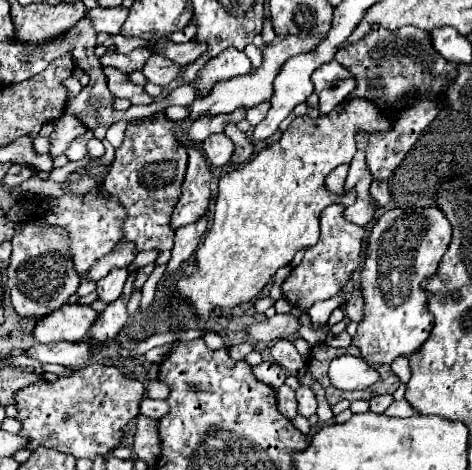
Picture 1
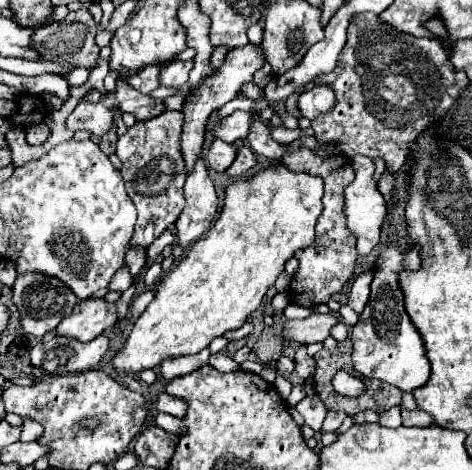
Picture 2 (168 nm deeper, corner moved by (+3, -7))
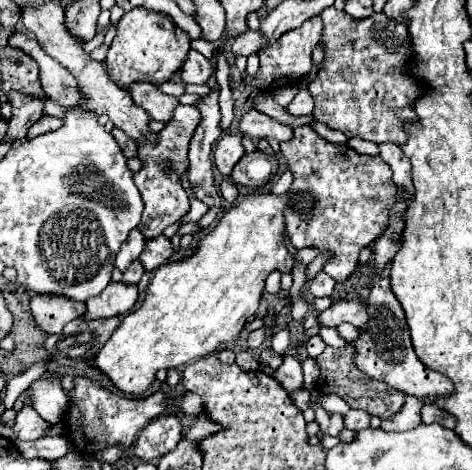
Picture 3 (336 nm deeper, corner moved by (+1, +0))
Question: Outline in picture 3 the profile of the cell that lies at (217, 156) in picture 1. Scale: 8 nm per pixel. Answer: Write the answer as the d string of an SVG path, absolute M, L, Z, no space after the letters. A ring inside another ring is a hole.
M225 134L217 146L215 146L215 166L223 176L229 176L233 166L241 160L241 156L245 154L243 146L241 146L241 136L239 134Z

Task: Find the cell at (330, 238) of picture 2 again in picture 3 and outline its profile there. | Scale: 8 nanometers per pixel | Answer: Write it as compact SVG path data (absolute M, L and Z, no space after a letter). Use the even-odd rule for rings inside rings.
M311 126L295 128L293 140L281 142L281 154L287 158L293 172L291 194L299 192L315 198L315 210L311 216L297 216L293 204L285 210L285 228L291 234L291 242L297 248L315 246L321 250L333 250L335 258L325 264L323 272L341 284L359 264L359 252L365 246L371 246L387 228L397 192L391 168L383 164L381 156L357 154L347 144L329 144Z

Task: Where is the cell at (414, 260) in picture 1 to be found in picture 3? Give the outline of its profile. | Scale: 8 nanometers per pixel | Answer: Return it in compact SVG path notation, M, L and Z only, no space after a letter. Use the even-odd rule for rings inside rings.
M379 278L375 286L371 288L371 294L367 298L367 306L371 308L371 324L367 326L367 330L363 330L361 338L355 342L355 350L357 350L355 364L359 364L359 370L369 374L371 378L389 384L393 390L415 396L417 400L421 400L421 404L425 404L433 396L443 398L443 396L453 394L455 392L453 382L447 376L429 370L415 356L405 312L399 300L395 298L395 294L391 292L389 282L391 282L389 278Z

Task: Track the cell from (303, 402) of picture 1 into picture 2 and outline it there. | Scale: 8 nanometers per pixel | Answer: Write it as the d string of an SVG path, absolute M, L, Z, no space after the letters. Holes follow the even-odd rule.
M315 395L315 397L305 397L305 399L301 399L301 401L295 405L295 409L303 415L305 425L309 425L313 431L321 431L321 423L323 423L323 419L325 419L327 409L325 409L323 401L321 401L317 395Z

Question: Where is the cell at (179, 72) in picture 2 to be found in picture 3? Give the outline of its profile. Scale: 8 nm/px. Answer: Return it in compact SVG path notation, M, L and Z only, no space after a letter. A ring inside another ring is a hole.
M189 50L189 58L183 64L181 80L185 84L205 84L213 76L213 64L209 58L199 54L197 50Z

